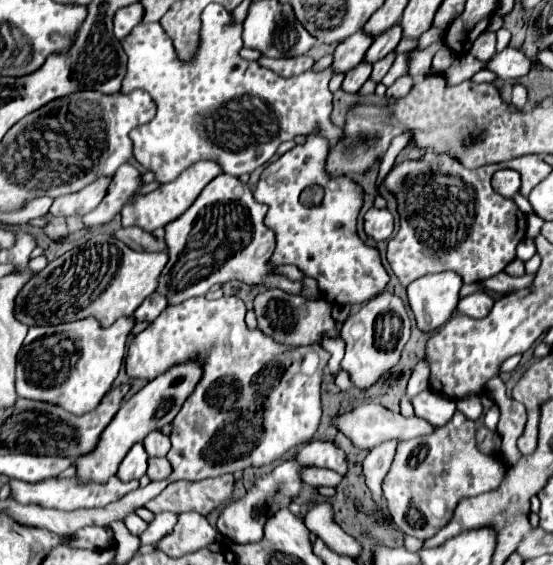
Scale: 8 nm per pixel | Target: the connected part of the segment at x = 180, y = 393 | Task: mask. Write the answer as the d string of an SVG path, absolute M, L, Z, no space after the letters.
M188 362L188 364L174 366L172 370L164 372L162 376L154 378L152 382L148 382L130 400L126 400L120 406L120 410L116 412L116 416L112 418L112 422L100 434L96 448L92 452L76 458L76 478L84 480L84 482L98 482L98 484L102 482L104 484L112 476L116 476L120 462L124 460L124 456L136 442L142 442L150 432L160 430L164 424L170 424L174 420L180 406L184 404L188 394L194 390L196 382L200 380L200 374L202 374L202 362Z

